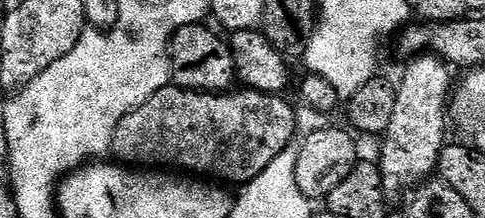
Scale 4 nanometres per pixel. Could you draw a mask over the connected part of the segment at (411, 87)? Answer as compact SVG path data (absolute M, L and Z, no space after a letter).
M429 53L411 58L407 63L410 64L402 80L396 83L396 113L392 113L392 121L381 140L382 180L386 194L390 197L400 194L405 187L413 188L429 180L438 170L438 159L448 139L446 119L448 123L448 100L452 95L450 64L438 55Z

